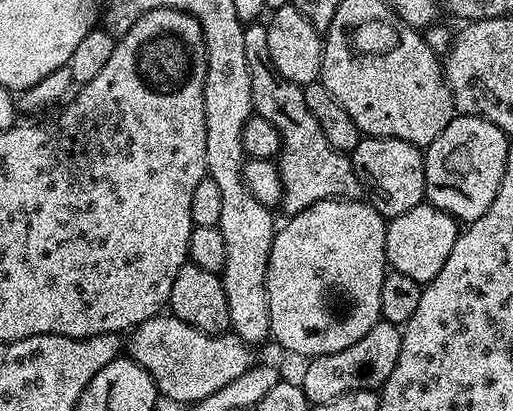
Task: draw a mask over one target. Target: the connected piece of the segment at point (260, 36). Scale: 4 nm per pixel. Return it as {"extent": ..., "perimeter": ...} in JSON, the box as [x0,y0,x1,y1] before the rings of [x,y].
{"extent":[245,21,362,217],"perimeter":[[[252,21],[245,26],[246,69],[250,69],[253,112],[266,117],[281,137],[278,166],[282,177],[282,211],[285,211],[285,216],[291,217],[310,209],[310,205],[318,201],[360,199],[362,188],[352,168],[351,158],[326,141],[326,133],[322,133],[318,121],[314,121],[314,113],[306,109],[304,87],[286,81],[286,77],[277,73],[270,57],[270,45],[266,42],[267,32],[267,26],[260,21]]]}

